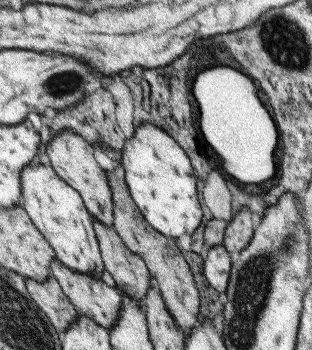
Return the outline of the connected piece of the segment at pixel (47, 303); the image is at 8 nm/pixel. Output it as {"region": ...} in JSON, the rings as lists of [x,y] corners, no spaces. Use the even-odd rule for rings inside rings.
{"region":[[[54,275],[44,282],[27,279],[27,290],[60,334],[65,333],[78,320],[79,310],[72,304]]]}

